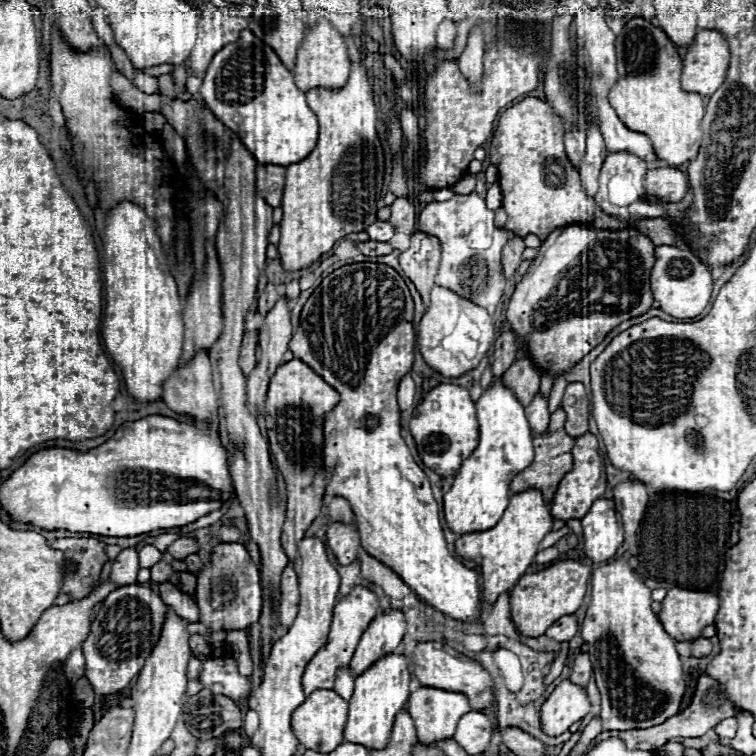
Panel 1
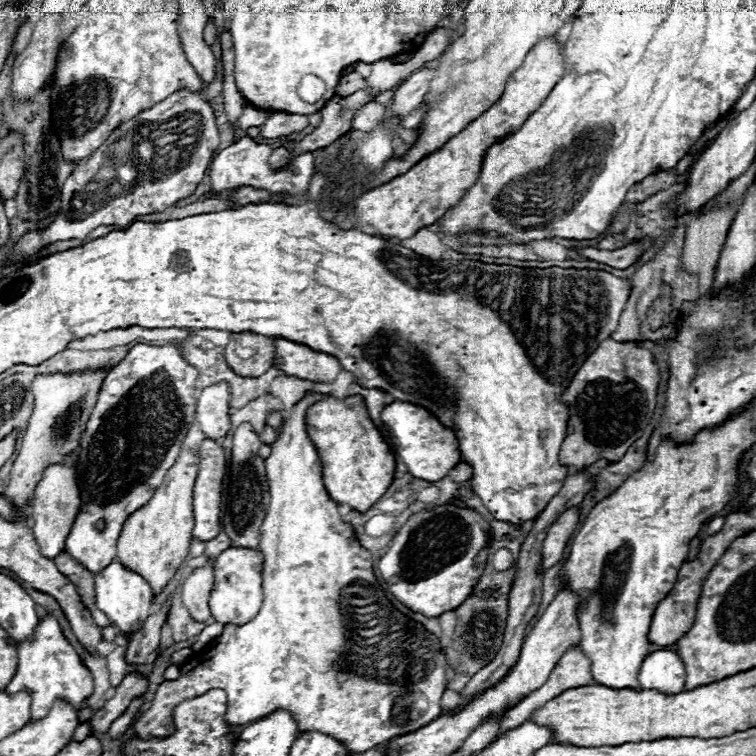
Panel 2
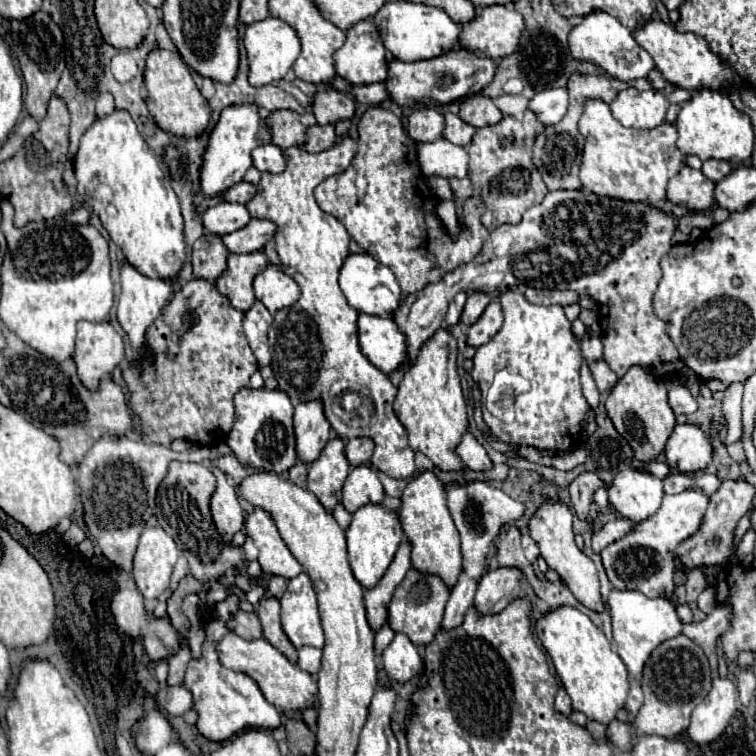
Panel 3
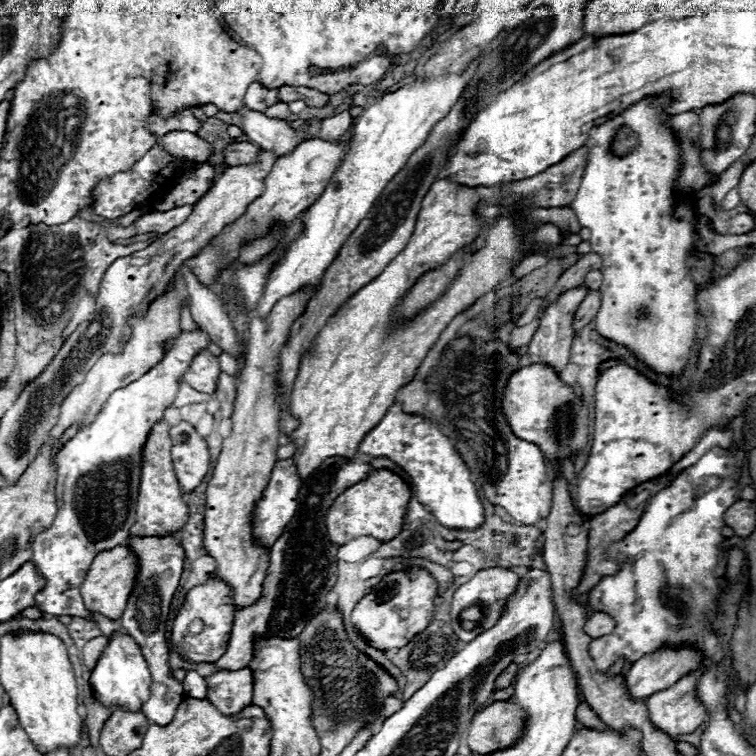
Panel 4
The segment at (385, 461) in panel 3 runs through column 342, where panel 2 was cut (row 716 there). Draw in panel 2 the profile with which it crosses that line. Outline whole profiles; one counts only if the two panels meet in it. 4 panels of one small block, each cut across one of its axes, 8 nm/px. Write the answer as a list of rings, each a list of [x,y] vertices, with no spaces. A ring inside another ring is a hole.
[[[308,392],[294,408],[292,418],[284,422],[278,440],[272,446],[272,454],[266,460],[266,476],[268,476],[268,488],[270,488],[270,504],[268,504],[268,512],[266,518],[262,522],[262,536],[260,536],[260,552],[264,556],[264,570],[262,570],[262,606],[258,610],[258,614],[248,620],[246,624],[238,626],[238,624],[226,624],[222,634],[218,636],[216,644],[210,646],[208,650],[202,652],[202,658],[198,654],[192,654],[180,668],[180,676],[176,680],[164,680],[160,684],[160,688],[154,694],[154,700],[150,702],[150,706],[138,714],[138,718],[134,720],[134,730],[138,736],[142,738],[150,738],[150,736],[170,736],[174,732],[174,724],[172,724],[172,710],[176,704],[180,704],[182,700],[200,696],[204,692],[208,692],[210,688],[222,688],[228,694],[228,712],[226,712],[226,722],[228,724],[246,724],[246,722],[254,722],[262,716],[268,716],[270,712],[278,710],[278,708],[290,708],[290,712],[294,712],[294,718],[298,720],[298,732],[326,732],[338,740],[342,740],[350,754],[360,754],[372,746],[378,746],[382,742],[388,742],[394,736],[402,736],[402,734],[410,734],[426,724],[430,724],[432,720],[436,720],[442,714],[442,706],[440,706],[440,698],[448,686],[448,678],[446,678],[446,668],[448,668],[448,660],[444,650],[438,646],[438,640],[434,638],[434,634],[430,634],[420,622],[410,620],[404,612],[400,612],[394,604],[390,604],[390,600],[386,598],[384,590],[378,586],[378,578],[374,574],[372,568],[372,554],[360,546],[358,536],[354,532],[354,528],[344,522],[336,510],[336,502],[330,498],[324,482],[322,482],[322,464],[318,458],[316,448],[312,446],[308,432],[306,432],[306,410],[310,404],[314,404],[316,400],[320,400],[322,394],[320,392]]]

